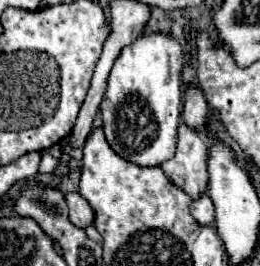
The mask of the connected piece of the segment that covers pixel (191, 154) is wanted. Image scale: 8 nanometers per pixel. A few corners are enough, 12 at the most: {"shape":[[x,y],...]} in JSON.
{"shape":[[181,124],[161,170],[195,200],[209,188],[209,148]]}

